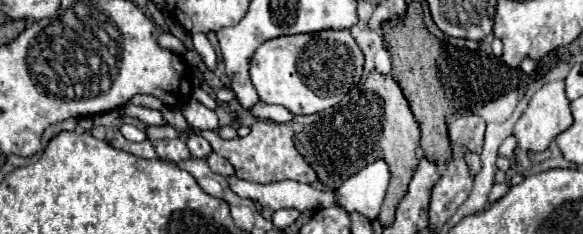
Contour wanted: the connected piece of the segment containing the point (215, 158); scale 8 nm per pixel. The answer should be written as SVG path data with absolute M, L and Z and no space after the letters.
M212 152L208 158L208 164L210 164L210 170L214 172L214 174L222 174L222 176L232 176L234 174L234 168L232 168L232 164L226 160L226 158L222 158L222 156L218 156L216 152Z

